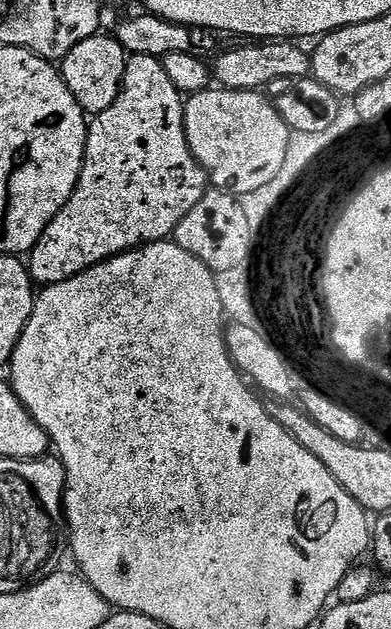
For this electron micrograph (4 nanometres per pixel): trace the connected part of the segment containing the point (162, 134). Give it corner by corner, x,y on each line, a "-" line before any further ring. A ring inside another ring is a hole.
142,54
127,56
124,83
120,87
120,95
116,95
116,103
89,122
86,154
76,191
72,191
72,199
64,203
56,219
48,223
44,235
40,235
36,247
28,254
29,264
33,266
30,279
35,286
64,283
131,249
173,238
176,227
180,227
180,219
184,219
184,215
188,215
188,211
204,199
208,178
204,167
200,167
188,147
184,131
185,104
178,103
174,113
170,110
170,101
181,102
183,97
176,83
168,79
168,71
164,71
159,58

